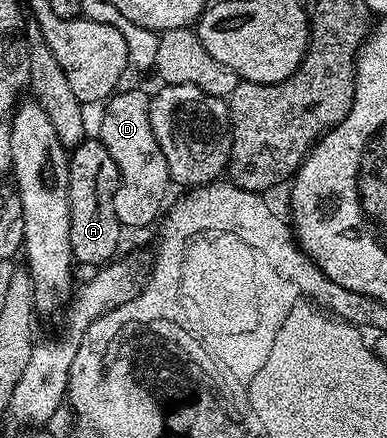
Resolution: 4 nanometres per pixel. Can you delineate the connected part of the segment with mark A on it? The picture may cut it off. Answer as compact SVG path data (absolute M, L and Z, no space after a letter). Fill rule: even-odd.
M86 139L69 153L71 251L78 266L101 267L118 256L123 227L115 215L115 191L120 181L119 167L100 139Z

